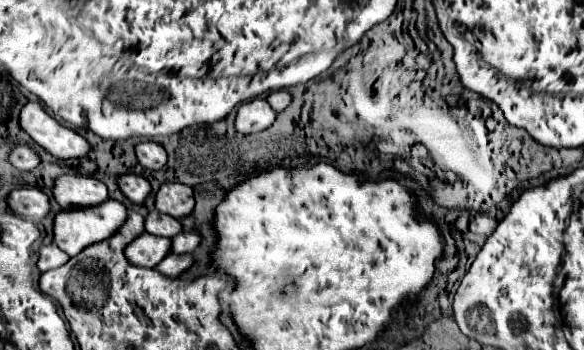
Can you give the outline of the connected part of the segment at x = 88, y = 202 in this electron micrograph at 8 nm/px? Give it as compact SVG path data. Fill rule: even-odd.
M59 175L53 181L53 197L61 209L77 209L99 205L109 197L109 193L107 187L95 177Z

